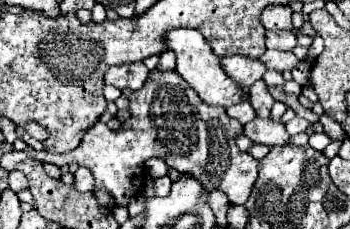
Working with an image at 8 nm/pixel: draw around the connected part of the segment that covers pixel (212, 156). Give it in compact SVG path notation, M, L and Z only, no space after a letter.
M154 69L142 89L122 91L130 99L132 117L124 121L118 131L106 127L106 123L96 123L74 151L62 155L50 155L44 151L34 151L24 141L18 139L17 151L26 151L30 157L42 163L54 163L58 167L66 163L78 163L88 167L96 179L96 187L108 191L118 205L128 205L128 201L144 185L144 163L152 157L160 157L168 167L180 173L192 173L206 189L220 189L228 195L232 205L242 205L252 191L258 175L258 161L236 147L234 137L242 133L242 125L226 115L224 107L204 105L196 93L186 85L186 81L176 71Z

